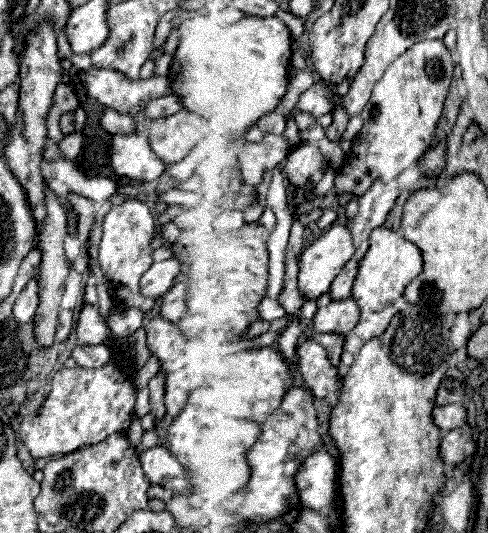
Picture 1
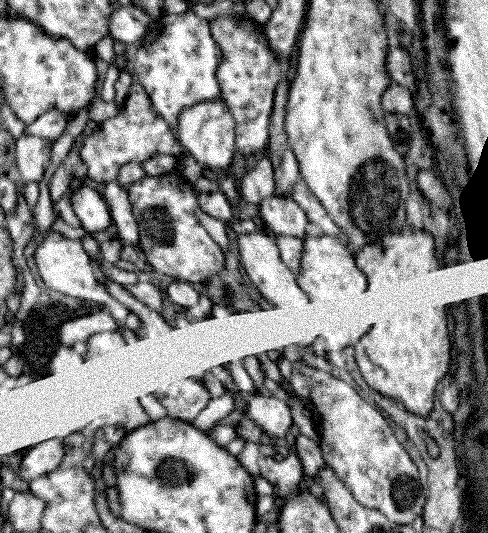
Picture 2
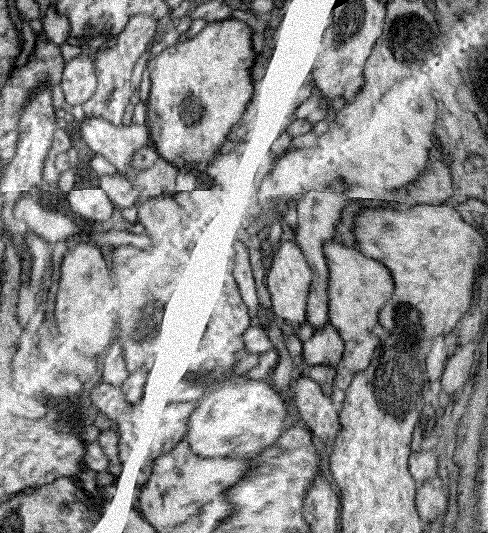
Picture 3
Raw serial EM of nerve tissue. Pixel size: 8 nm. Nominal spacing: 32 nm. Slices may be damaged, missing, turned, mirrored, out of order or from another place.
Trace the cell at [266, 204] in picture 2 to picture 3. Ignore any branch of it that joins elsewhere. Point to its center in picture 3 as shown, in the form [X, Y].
[326, 349]

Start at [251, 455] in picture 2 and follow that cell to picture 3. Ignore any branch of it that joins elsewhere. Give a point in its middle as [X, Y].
[280, 145]

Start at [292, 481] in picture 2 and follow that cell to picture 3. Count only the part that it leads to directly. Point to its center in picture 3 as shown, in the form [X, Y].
[314, 108]

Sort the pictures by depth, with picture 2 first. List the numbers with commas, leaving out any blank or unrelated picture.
2, 1, 3

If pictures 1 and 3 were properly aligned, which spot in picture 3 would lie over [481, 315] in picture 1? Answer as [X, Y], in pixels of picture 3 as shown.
[457, 335]

